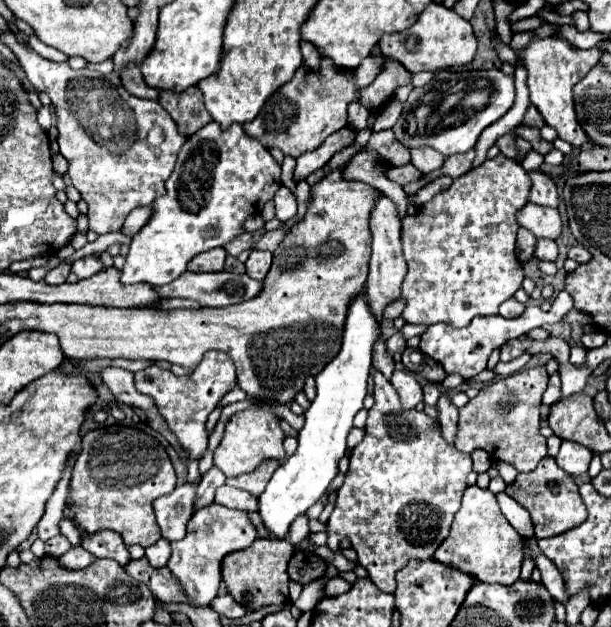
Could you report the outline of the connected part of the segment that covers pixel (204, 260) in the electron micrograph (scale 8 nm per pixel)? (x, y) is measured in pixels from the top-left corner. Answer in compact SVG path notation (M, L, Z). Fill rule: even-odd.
M212 248L212 250L192 258L188 264L188 270L192 270L192 272L220 272L224 268L224 260L226 260L226 252L222 248Z

